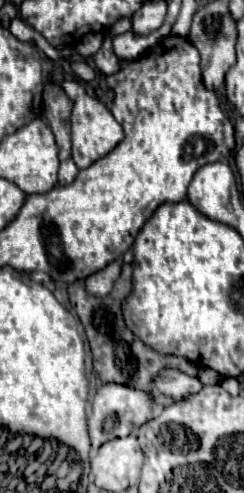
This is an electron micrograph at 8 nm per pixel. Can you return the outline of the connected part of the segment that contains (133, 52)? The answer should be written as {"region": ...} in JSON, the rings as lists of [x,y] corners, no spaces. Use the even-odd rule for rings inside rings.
{"region":[[[164,22],[156,32],[148,34],[148,36],[136,36],[134,32],[126,32],[126,34],[120,34],[112,40],[112,48],[114,48],[114,54],[118,58],[124,58],[124,60],[136,60],[140,56],[144,56],[144,52],[148,48],[152,48],[158,40],[162,40],[164,36],[170,34],[170,28],[172,28],[174,22]]]}

